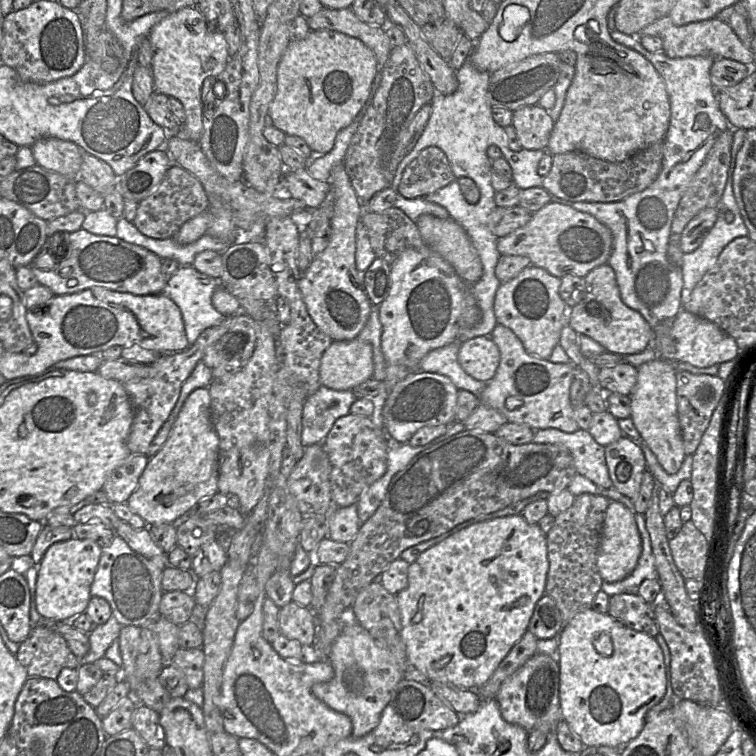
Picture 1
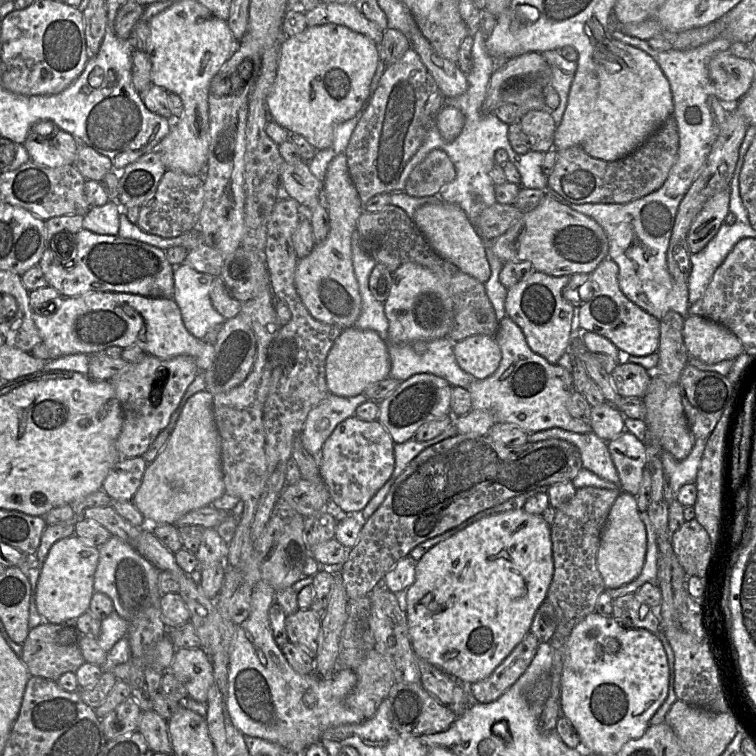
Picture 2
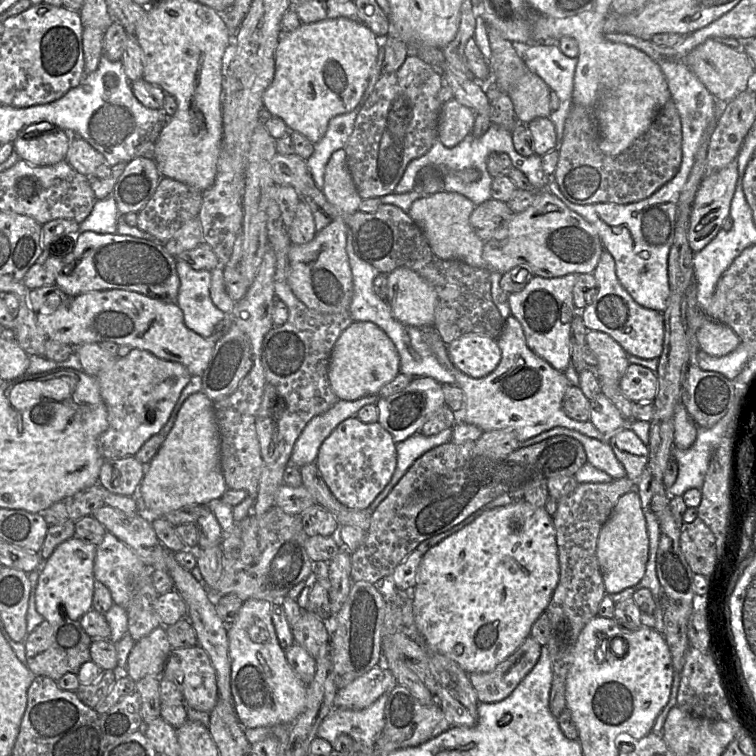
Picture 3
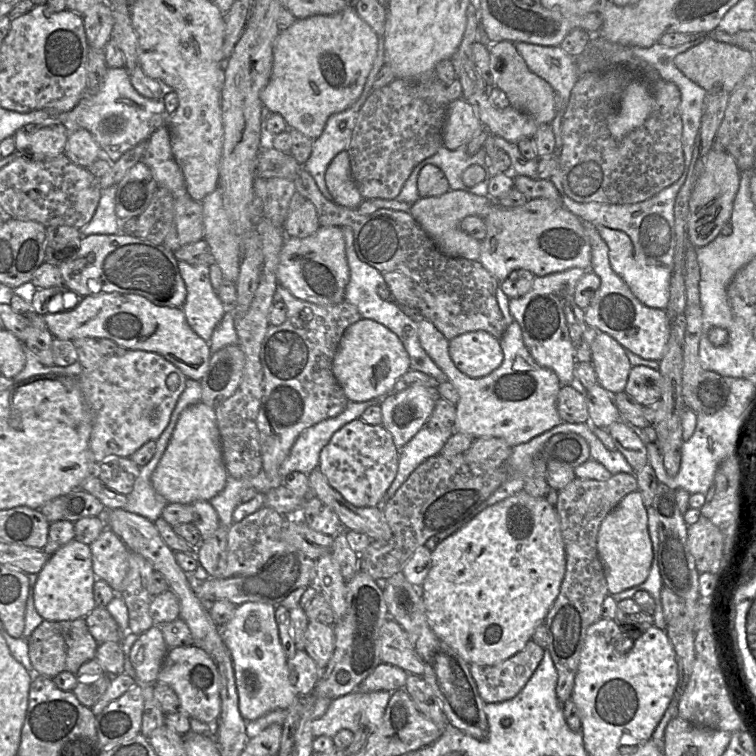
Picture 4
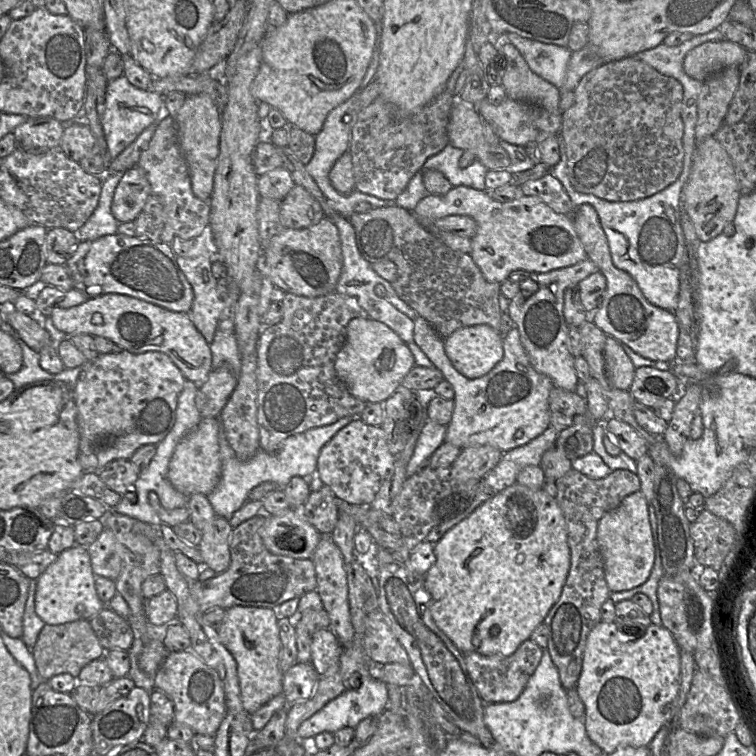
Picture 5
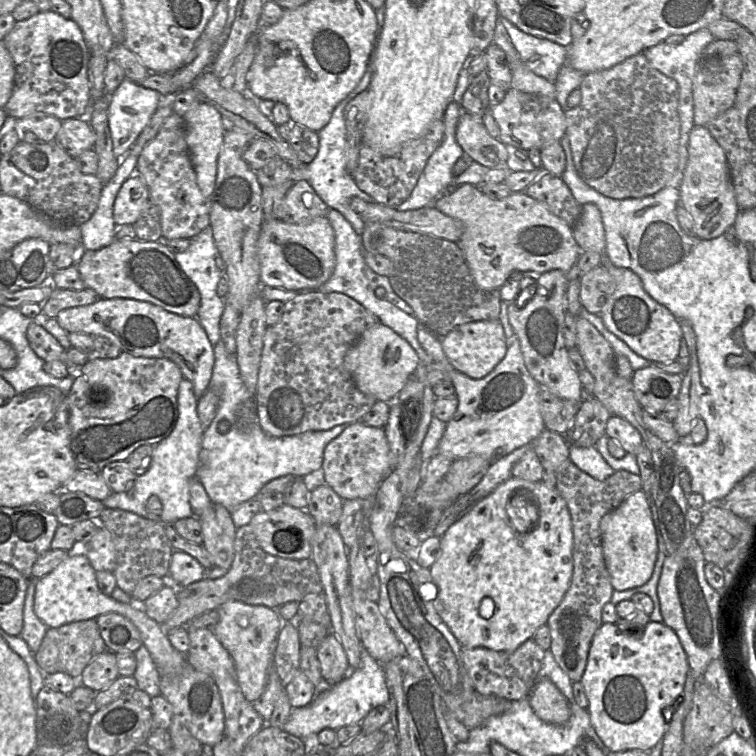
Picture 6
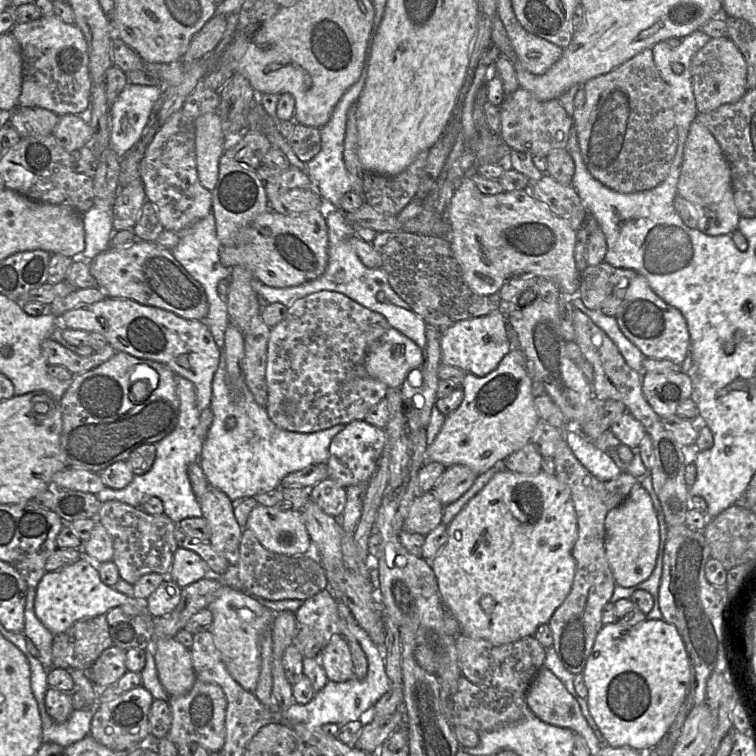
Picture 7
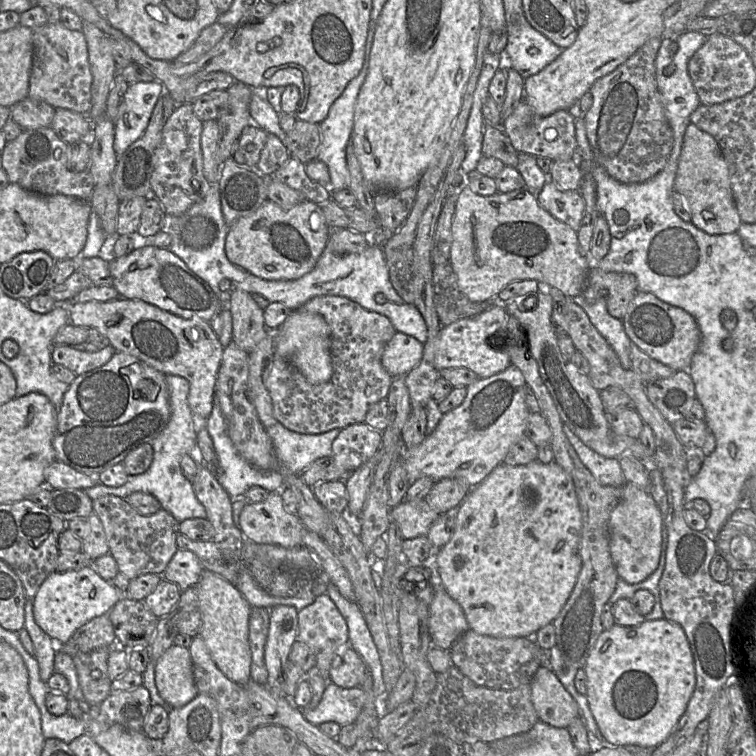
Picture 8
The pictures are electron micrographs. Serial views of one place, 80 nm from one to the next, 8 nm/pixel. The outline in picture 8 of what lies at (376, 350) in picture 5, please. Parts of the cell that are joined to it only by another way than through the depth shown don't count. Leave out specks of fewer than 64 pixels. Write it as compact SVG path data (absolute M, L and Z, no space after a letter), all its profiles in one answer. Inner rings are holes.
M396 331L384 348L381 362L393 378L406 376L420 363L423 351L424 344L416 338Z

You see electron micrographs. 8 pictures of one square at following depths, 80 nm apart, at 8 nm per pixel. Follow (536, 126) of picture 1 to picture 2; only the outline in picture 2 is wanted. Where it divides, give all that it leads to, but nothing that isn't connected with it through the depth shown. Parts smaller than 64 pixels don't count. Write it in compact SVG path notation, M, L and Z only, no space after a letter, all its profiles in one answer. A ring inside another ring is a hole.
M530 110L518 122L530 150L545 153L553 149L556 125L548 111Z

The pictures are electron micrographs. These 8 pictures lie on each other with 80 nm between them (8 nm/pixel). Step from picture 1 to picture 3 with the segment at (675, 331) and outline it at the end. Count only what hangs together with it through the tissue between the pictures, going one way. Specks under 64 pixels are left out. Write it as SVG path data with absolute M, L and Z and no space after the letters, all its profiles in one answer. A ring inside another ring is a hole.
M706 319L698 329L697 340L700 350L713 357L725 356L741 343L729 326L711 319Z

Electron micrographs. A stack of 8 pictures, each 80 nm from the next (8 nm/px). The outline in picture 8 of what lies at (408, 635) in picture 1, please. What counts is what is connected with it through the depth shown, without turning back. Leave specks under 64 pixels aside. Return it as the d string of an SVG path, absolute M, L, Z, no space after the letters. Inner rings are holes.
M535 460L526 465L510 466L498 464L494 470L477 486L472 486L458 506L456 524L451 539L438 550L437 570L447 593L459 603L469 629L481 635L492 637L534 637L542 627L553 622L568 600L581 571L582 560L579 555L579 543L582 532L582 514L579 507L575 486L568 473L556 462L544 464Z

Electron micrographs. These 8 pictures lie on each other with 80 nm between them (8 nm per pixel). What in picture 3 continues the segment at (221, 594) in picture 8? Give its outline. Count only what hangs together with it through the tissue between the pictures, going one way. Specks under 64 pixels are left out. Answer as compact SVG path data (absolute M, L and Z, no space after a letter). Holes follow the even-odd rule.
M248 599L243 603L236 621L227 625L233 707L243 728L291 726L306 706L307 685L295 674L279 645L272 621L272 605L273 602L268 600Z

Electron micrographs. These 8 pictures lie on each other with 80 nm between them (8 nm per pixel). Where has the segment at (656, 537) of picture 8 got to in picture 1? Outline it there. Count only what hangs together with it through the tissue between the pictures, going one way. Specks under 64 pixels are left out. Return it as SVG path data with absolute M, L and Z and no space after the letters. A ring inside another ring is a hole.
M611 501L602 527L597 568L603 582L618 582L628 577L636 568L642 552L642 541L636 521L636 512L632 512L624 504Z

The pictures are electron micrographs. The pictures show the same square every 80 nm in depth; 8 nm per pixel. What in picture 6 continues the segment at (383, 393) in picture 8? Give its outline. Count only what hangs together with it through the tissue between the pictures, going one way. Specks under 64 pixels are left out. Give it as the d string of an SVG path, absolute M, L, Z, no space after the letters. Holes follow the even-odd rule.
M300 292L284 303L281 320L267 327L263 340L255 394L257 415L263 431L272 437L283 437L361 421L377 401L357 388L344 366L344 357L362 333L378 322L380 320L375 314L343 293Z

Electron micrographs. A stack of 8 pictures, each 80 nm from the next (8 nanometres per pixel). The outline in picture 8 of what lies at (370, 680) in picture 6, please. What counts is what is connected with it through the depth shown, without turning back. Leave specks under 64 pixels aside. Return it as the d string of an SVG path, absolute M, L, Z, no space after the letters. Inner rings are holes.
M328 584L326 593L333 600L347 623L349 645L361 656L371 672L373 696L381 700L388 693L387 687L382 676L380 655L363 612L357 602L344 598L333 584ZM328 682L319 704L315 708L303 709L303 715L307 721L317 726L329 721L344 726L355 722L363 706L367 702L367 696L368 693L361 687L342 688L332 682Z

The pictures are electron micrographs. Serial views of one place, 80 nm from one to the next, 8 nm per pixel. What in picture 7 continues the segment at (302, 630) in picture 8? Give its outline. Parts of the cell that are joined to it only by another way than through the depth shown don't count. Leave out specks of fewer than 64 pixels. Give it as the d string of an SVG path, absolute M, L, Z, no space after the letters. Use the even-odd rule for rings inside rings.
M323 590L304 600L294 615L299 627L307 627L319 636L323 647L333 635L340 633L337 600L330 590Z

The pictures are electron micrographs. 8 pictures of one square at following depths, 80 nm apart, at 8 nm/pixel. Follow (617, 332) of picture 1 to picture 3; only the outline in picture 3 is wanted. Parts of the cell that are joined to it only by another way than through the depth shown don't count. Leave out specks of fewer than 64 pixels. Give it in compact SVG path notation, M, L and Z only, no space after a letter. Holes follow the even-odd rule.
M604 249L593 272L597 281L597 293L580 315L588 330L610 335L629 355L642 359L659 358L663 350L663 313L639 305L621 285L616 275L615 261Z

